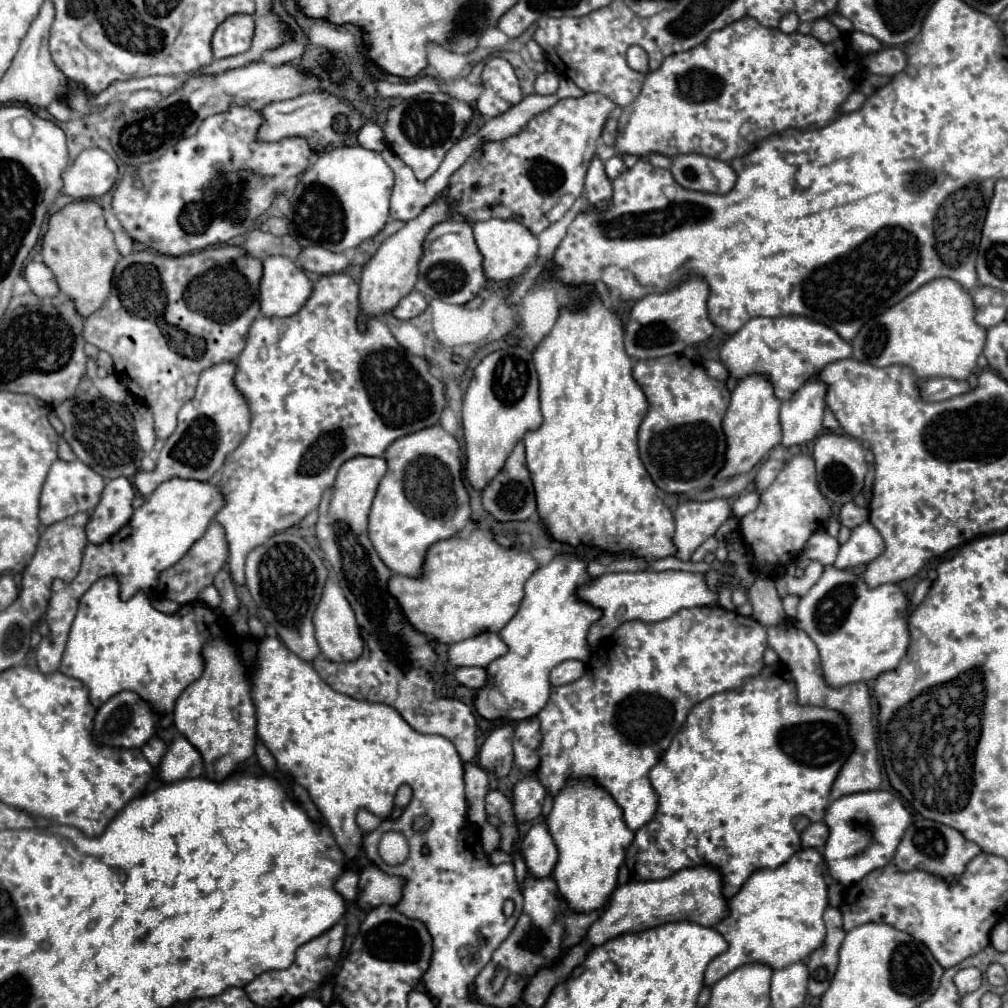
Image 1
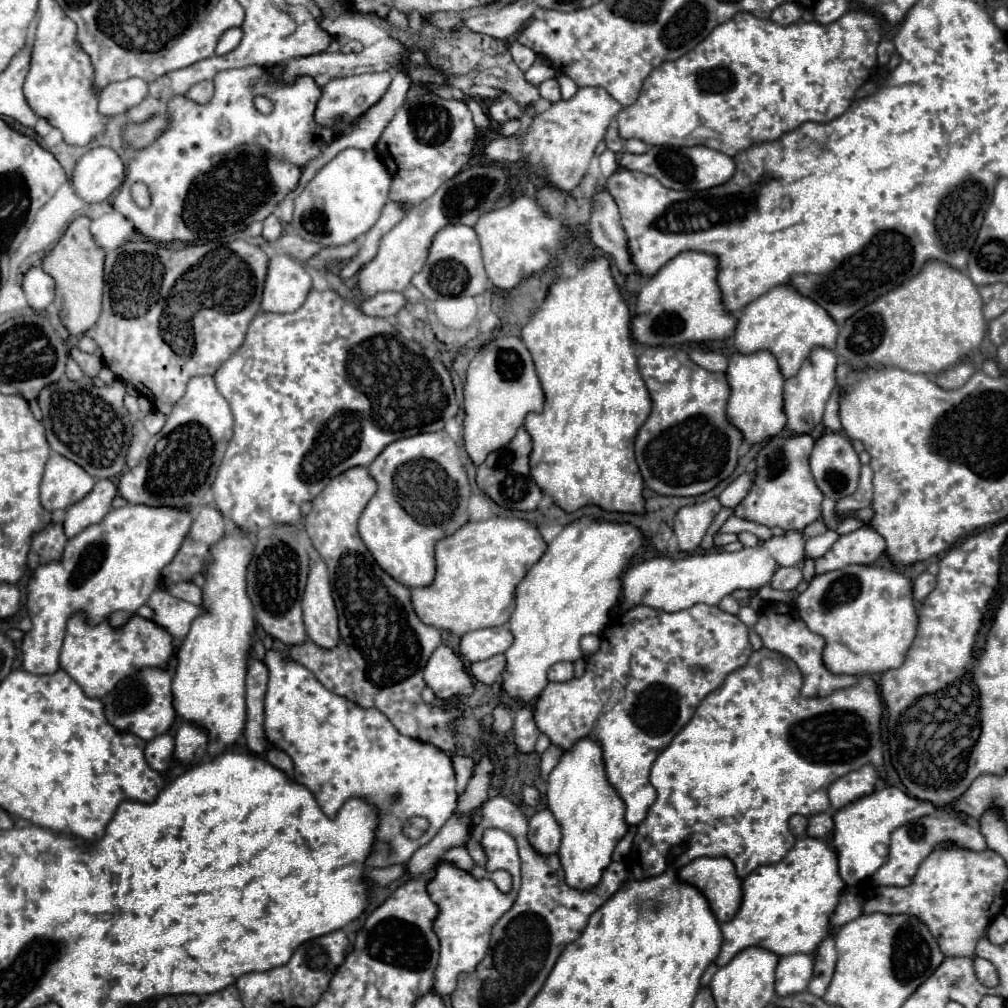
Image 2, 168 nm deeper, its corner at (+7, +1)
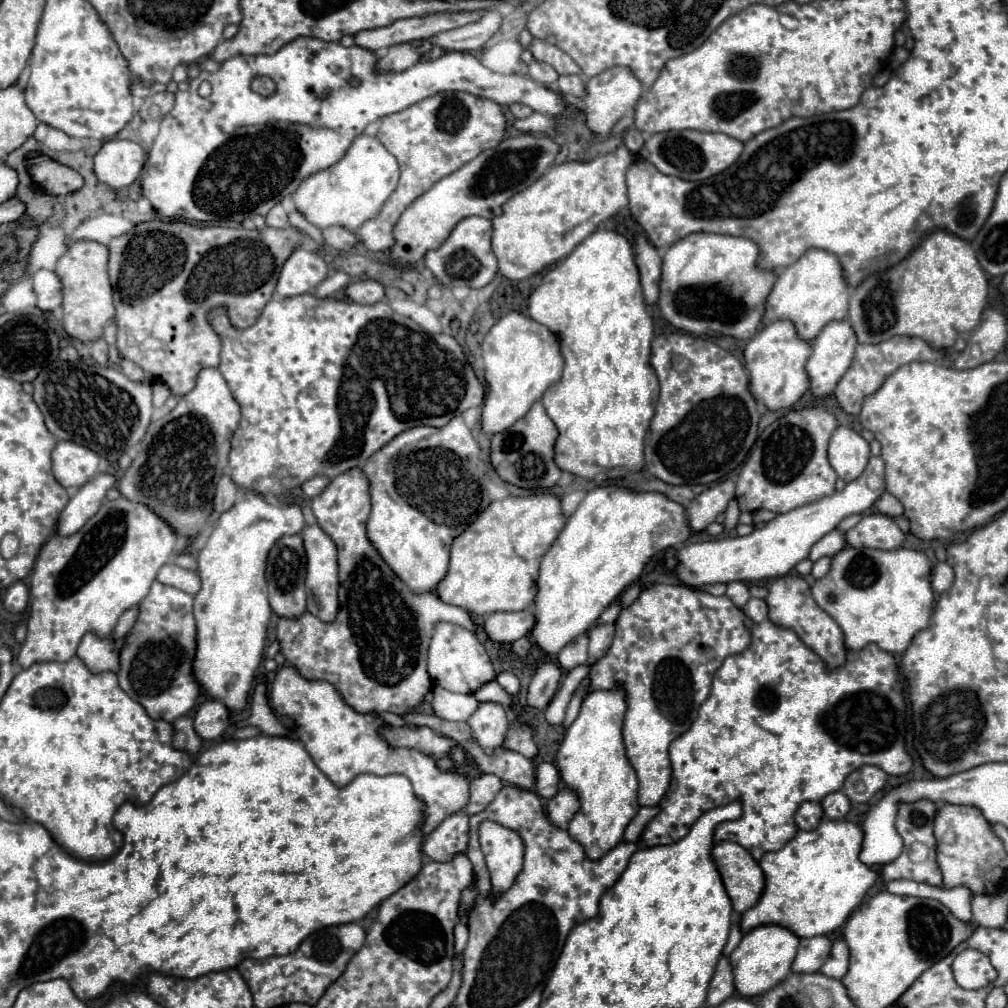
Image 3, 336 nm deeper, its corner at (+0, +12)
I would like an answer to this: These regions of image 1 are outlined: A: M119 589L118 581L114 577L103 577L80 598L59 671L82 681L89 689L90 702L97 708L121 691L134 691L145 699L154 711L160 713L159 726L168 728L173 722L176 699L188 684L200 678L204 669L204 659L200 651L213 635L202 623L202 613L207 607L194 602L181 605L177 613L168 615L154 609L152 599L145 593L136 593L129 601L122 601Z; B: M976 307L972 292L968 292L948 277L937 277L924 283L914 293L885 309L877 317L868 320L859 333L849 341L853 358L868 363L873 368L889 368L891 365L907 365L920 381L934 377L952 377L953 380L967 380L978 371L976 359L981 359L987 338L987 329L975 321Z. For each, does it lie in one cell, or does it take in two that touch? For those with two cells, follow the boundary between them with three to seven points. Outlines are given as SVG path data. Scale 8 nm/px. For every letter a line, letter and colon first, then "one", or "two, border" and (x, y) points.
A: one
B: one

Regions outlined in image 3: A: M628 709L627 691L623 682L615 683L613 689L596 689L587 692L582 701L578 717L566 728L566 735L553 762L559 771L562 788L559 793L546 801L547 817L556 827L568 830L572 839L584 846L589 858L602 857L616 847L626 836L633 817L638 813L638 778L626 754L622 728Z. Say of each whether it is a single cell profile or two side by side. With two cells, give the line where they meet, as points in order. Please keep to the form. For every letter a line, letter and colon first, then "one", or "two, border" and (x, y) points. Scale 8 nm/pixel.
A: two, border (562, 785), (564, 784), (572, 788), (579, 798), (579, 807), (569, 821), (567, 829)

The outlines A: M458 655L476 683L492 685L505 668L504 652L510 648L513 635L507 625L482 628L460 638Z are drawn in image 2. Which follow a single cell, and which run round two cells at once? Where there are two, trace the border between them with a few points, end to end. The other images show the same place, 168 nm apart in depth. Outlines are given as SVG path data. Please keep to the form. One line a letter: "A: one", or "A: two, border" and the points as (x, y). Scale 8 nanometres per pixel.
A: two, border (503, 654), (497, 653), (485, 659), (467, 664)

